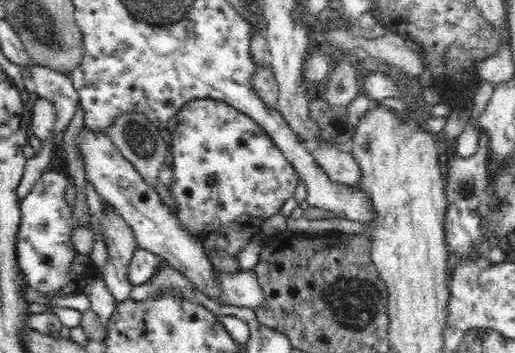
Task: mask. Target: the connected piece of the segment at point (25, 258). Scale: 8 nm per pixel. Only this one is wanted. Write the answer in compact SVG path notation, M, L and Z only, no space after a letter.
M46 171L36 184L32 186L30 193L20 202L20 211L22 212L20 227L18 231L19 243L17 244L17 256L20 265L20 270L28 280L28 286L39 291L40 294L47 297L62 296L60 292L72 280L70 271L71 263L75 260L78 252L74 249L71 241L71 233L75 228L80 227L78 221L72 213L72 206L69 206L64 199L66 187L68 187L68 177L54 173L54 171Z

